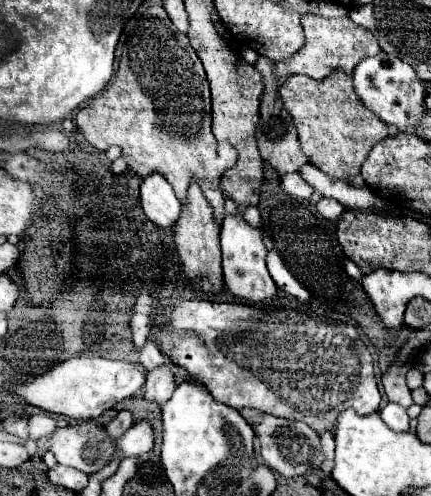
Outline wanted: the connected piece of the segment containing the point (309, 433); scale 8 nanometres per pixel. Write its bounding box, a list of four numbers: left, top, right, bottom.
[251,415,323,477]

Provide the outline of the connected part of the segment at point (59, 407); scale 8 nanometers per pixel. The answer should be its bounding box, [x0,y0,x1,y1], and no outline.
[17,355,147,419]

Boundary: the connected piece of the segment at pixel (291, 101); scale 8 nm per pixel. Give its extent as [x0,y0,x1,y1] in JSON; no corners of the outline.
[281,73,389,179]

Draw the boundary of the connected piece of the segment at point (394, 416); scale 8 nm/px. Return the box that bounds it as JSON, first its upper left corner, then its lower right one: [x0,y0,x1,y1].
[379,403,409,433]

